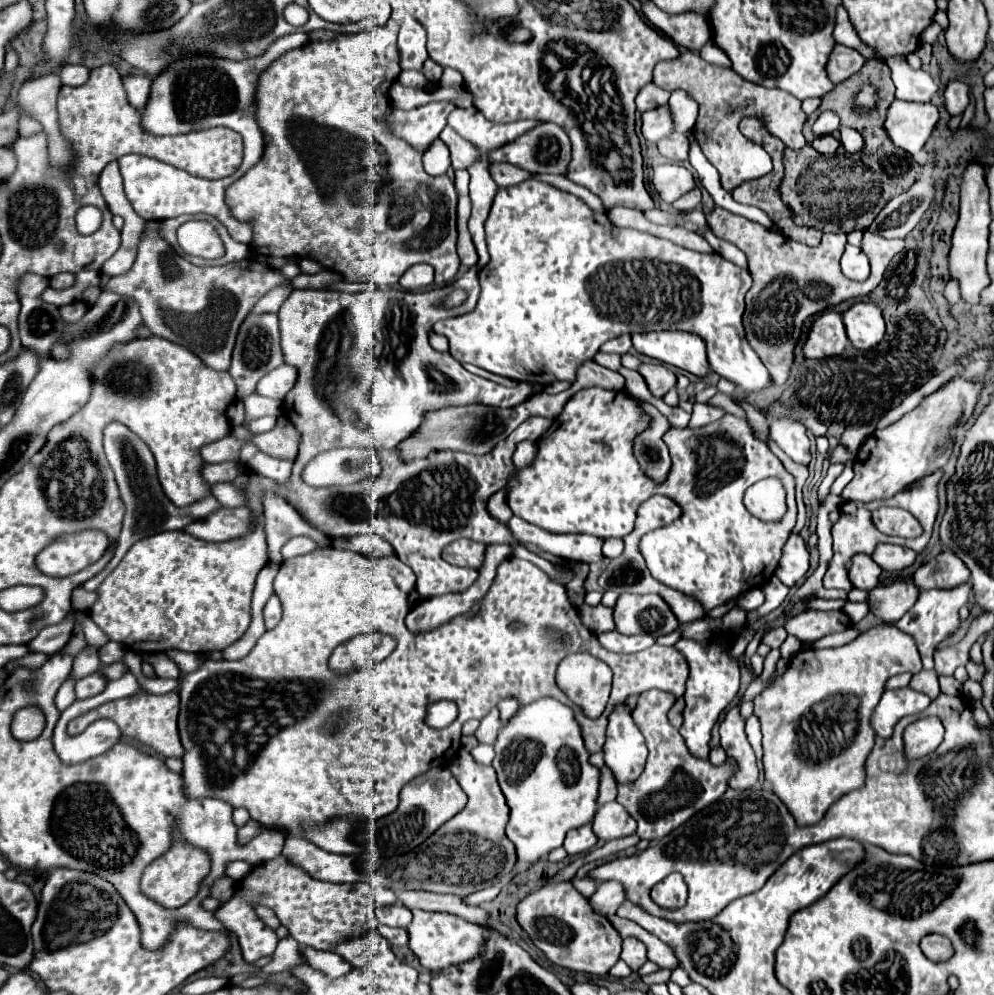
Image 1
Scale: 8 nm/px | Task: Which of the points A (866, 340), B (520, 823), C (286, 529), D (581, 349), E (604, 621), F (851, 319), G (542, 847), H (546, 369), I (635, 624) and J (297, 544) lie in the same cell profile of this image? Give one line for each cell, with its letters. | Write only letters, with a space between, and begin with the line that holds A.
A F
B G
C
D H
E
I
J

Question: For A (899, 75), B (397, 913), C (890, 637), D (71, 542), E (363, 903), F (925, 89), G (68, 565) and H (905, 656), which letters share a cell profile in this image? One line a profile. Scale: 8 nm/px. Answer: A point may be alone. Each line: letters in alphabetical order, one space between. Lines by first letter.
A F
B
C H
D G
E

